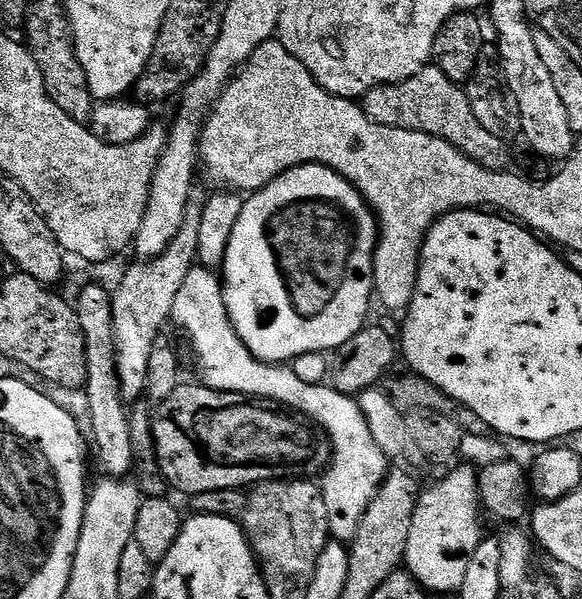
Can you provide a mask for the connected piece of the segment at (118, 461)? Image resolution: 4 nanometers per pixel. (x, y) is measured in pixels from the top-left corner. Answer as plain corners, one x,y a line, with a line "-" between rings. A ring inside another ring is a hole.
97,284
87,285
79,294
74,310
83,328
87,352
88,380
85,385
97,458
110,478
128,477
135,462
130,439
130,413
121,395
117,370
117,341
114,339
114,310
112,293

